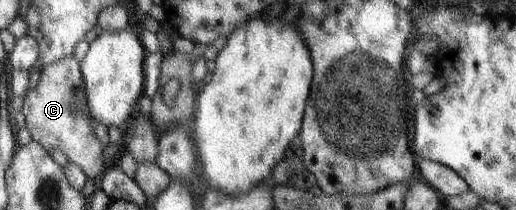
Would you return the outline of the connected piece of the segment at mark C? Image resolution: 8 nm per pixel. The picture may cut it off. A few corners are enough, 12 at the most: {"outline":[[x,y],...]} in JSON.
{"outline":[[75,56],[41,70],[21,112],[34,142],[86,178],[110,159]]}

